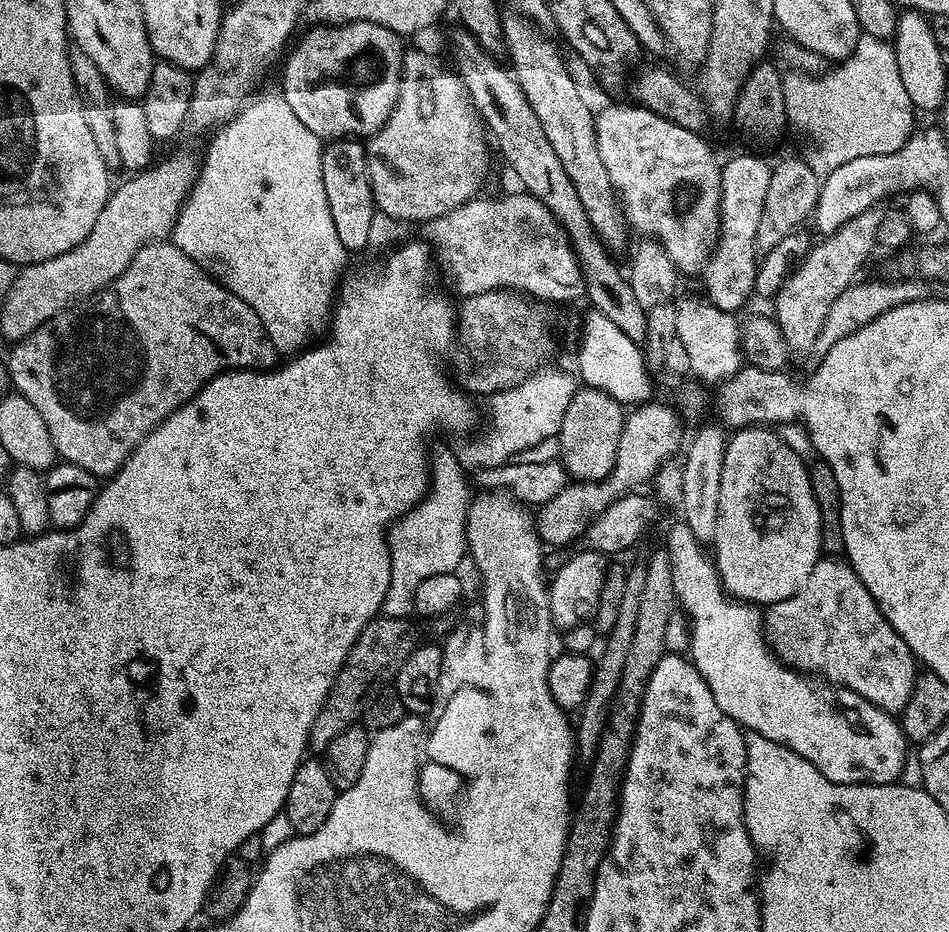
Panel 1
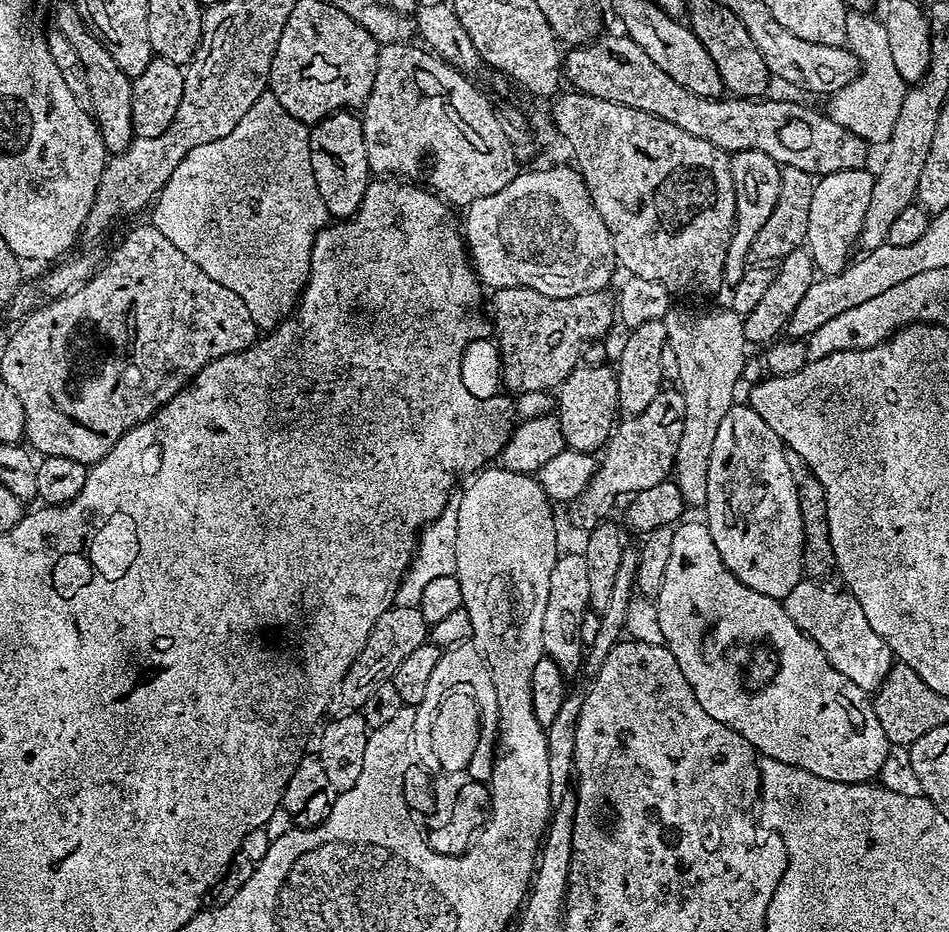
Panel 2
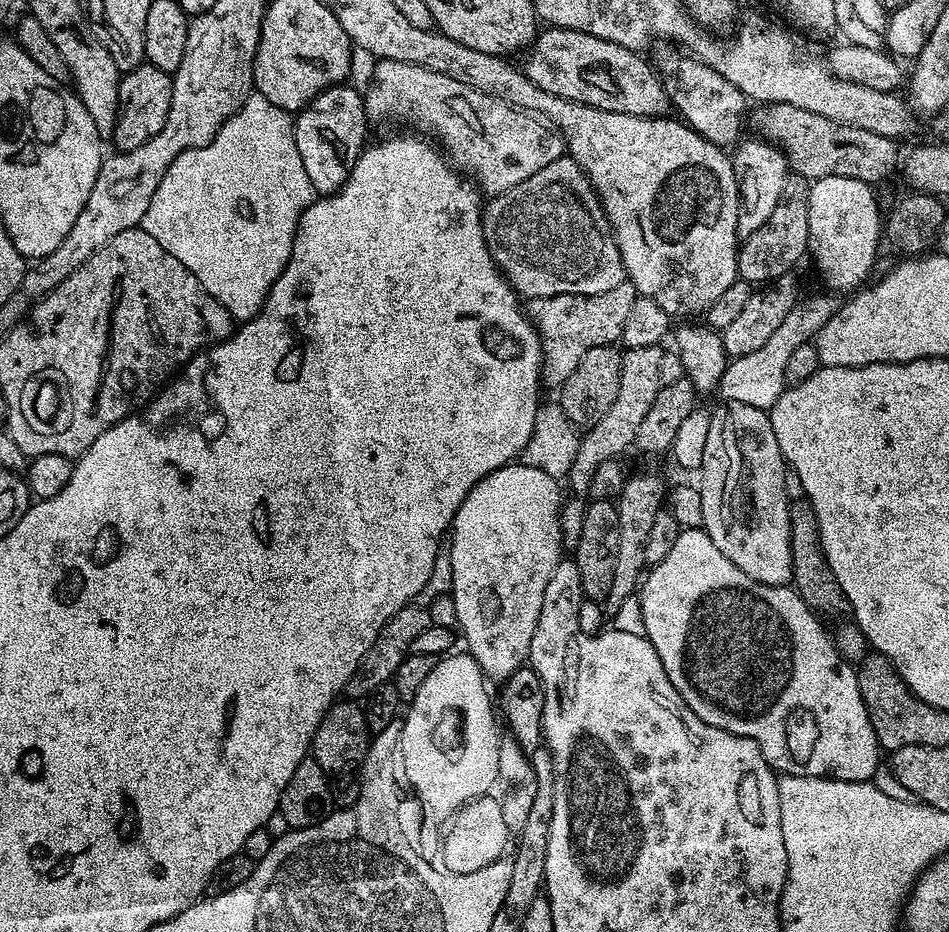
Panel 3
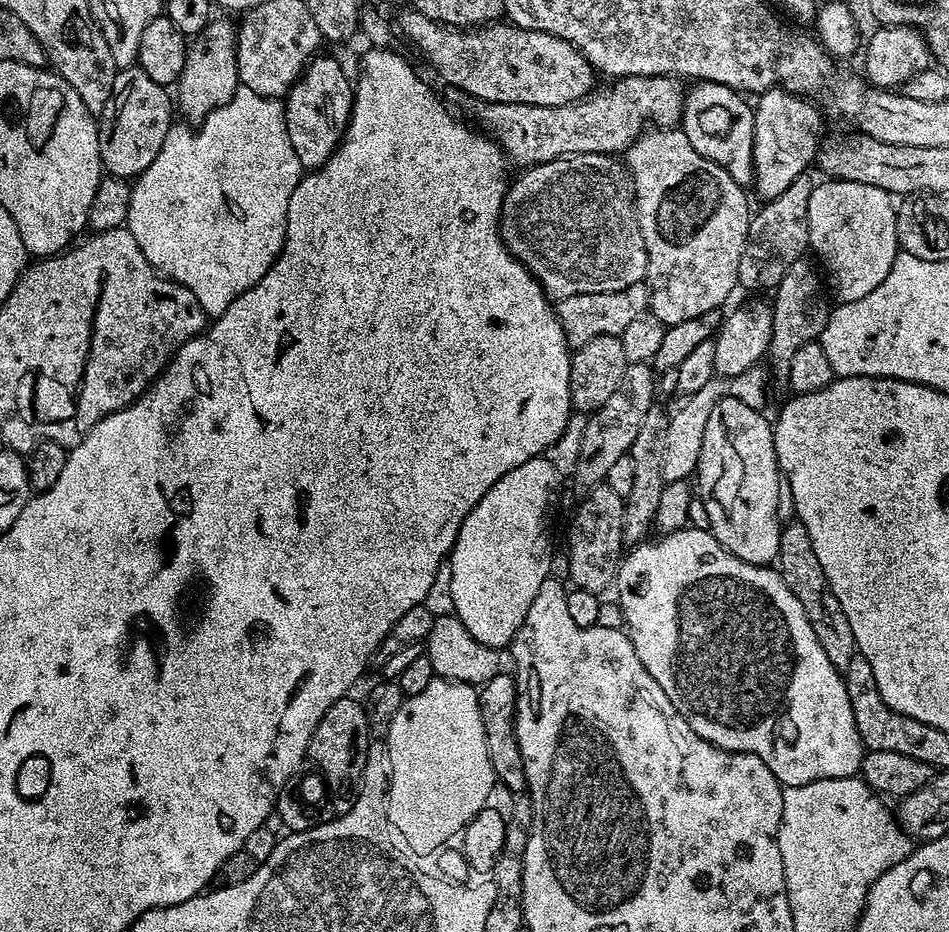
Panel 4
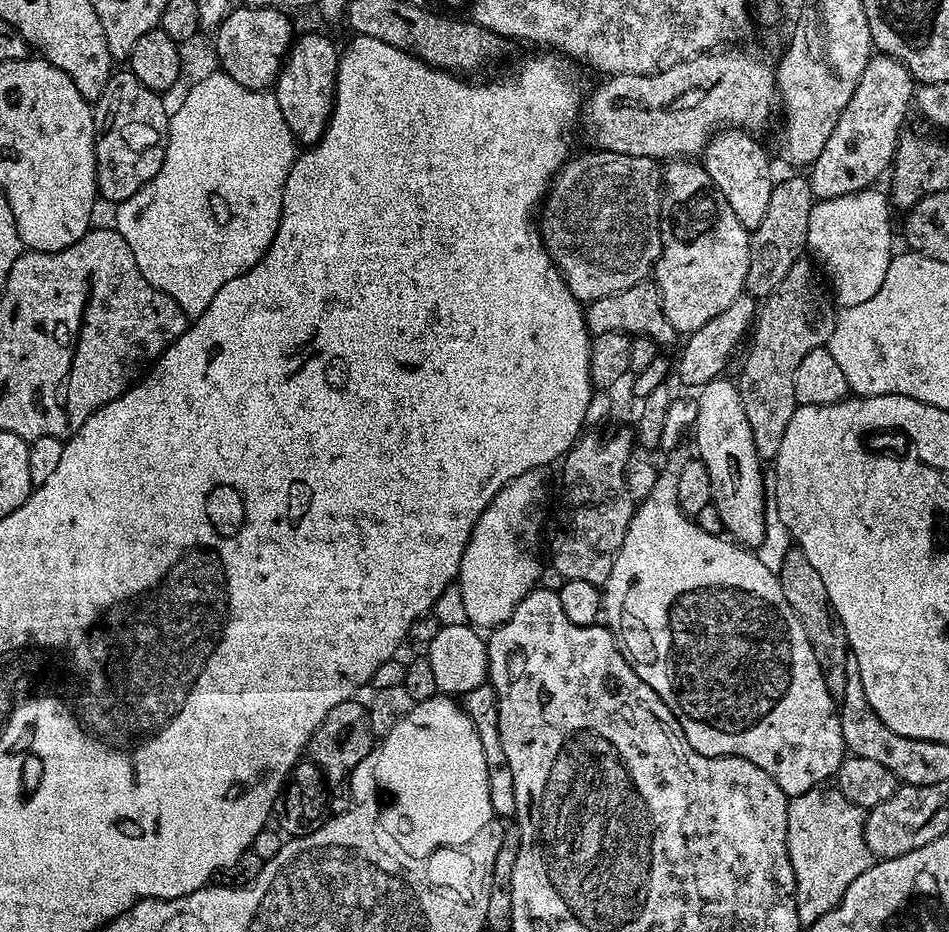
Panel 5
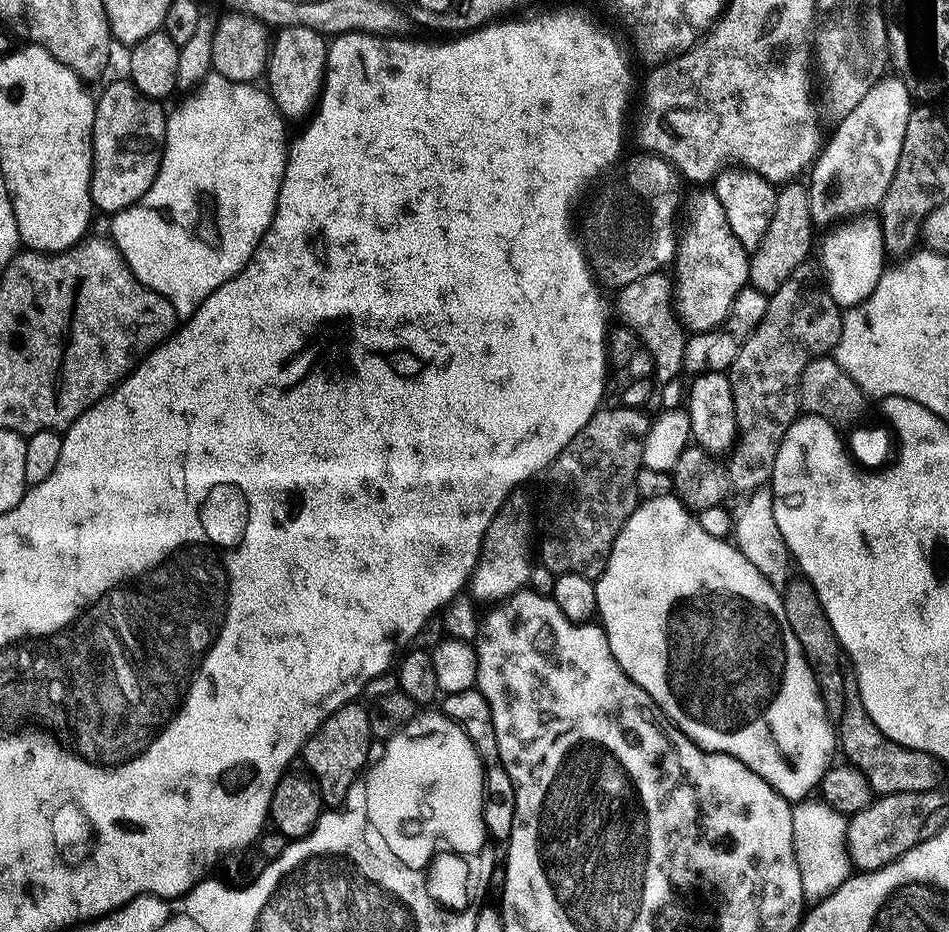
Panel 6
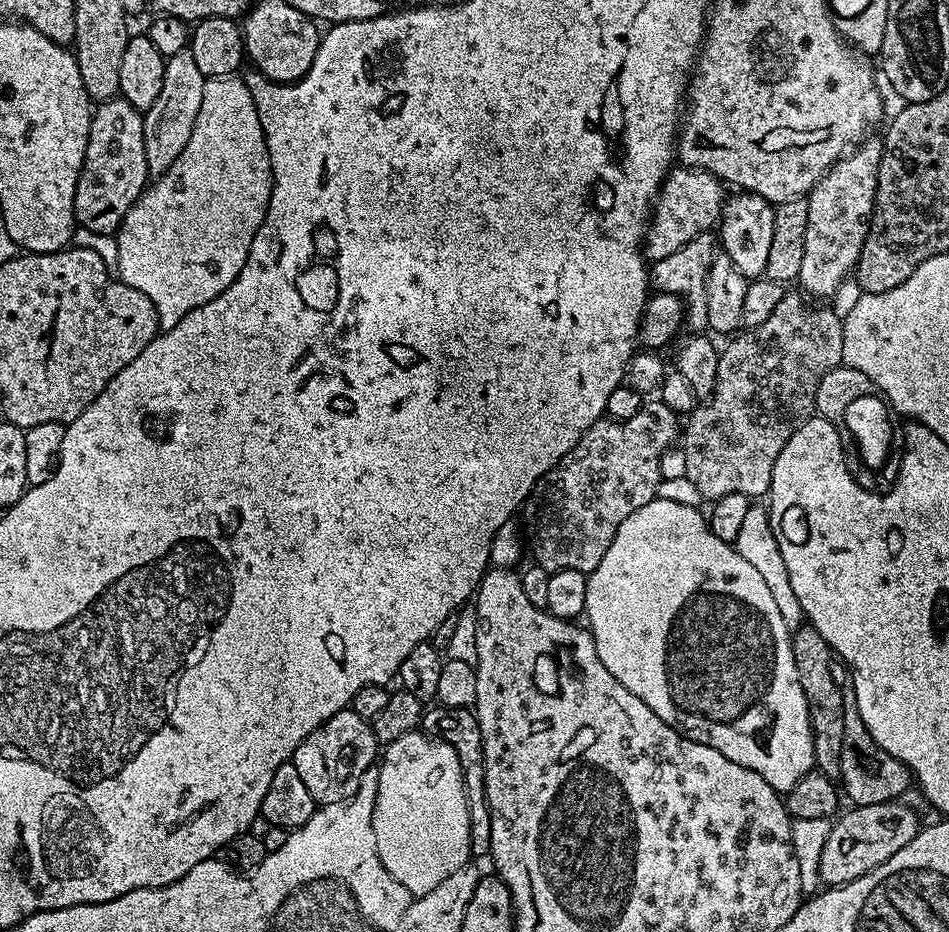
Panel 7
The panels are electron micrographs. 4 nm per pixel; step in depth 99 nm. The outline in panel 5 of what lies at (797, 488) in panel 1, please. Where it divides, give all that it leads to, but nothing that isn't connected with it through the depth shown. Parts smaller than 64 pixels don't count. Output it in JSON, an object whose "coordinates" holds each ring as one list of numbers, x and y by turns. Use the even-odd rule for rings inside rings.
{"coordinates":[[717,378,699,389,695,399,698,406,697,420,694,425,694,433,696,432,695,455,706,466,706,470,710,474,712,503,715,504,718,514,722,518,724,532,741,546,758,545,762,542,764,533,766,489,764,489,764,472,760,469,762,461,756,452,756,439,752,433,748,415,740,401,740,389,733,381,731,384,728,378]]}

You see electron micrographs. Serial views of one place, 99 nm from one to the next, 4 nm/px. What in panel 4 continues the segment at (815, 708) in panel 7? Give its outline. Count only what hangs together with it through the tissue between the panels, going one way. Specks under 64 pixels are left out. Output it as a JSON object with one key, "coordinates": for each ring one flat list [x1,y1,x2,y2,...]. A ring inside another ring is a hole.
{"coordinates":[[789,519,780,529,778,554,775,563,778,565,780,577,790,586,790,594,802,602,808,615,810,626,814,630,814,638,826,650,826,658,834,662,834,666,843,669,850,666,850,658,858,655,854,642,854,630,850,630,850,622,846,622,846,614,842,614,842,606,838,598,828,588,826,574,822,574,822,566,818,566,818,558,814,558,814,545,810,542,810,534,806,534,806,526,798,519]]}

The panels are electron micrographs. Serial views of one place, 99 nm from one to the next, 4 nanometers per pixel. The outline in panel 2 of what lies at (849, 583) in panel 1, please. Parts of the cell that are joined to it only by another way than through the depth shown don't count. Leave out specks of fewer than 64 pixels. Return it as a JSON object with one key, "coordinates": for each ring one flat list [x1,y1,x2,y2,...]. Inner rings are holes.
{"coordinates":[[812,578,801,580,782,603,794,618,794,622,815,644,820,645,825,654,832,660,833,666,865,692,875,693,888,679,894,657,890,646,870,626,862,606,847,590,835,592,832,588,823,588,823,583]]}

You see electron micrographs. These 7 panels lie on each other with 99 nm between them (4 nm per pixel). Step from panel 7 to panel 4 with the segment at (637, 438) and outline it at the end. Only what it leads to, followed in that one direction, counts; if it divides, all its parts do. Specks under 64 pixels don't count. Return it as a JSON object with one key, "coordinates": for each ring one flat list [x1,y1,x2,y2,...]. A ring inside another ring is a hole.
{"coordinates":[[606,482,590,488,583,497,584,501,576,508,572,516,572,525,568,528,566,553,570,562,569,581,575,587,604,594,613,587,616,571,620,568,623,540,623,506,625,497,619,496]]}

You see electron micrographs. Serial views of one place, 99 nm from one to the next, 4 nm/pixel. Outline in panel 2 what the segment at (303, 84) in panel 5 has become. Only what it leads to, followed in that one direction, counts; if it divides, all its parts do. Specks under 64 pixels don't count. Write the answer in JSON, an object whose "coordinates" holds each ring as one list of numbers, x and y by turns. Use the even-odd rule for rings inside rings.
{"coordinates":[[341,110,311,125,308,133,310,170,314,170,314,186,318,186,322,202,326,202,329,217,336,220,346,220,356,213,358,206,362,206,362,198,370,183,363,125,363,119,355,111]]}

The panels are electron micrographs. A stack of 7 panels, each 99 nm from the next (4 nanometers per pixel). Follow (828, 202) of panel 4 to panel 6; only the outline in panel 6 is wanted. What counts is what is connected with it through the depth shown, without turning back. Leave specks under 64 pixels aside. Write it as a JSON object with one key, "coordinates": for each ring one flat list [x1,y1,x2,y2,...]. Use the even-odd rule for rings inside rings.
{"coordinates":[[861,214,855,218,845,219,837,223,832,230,832,234,822,246,819,267,822,272,824,267,823,275,826,277,830,298,834,298,839,308,847,310,870,298,870,294,874,294,881,276,884,275,886,271,884,239,879,219,872,214]]}

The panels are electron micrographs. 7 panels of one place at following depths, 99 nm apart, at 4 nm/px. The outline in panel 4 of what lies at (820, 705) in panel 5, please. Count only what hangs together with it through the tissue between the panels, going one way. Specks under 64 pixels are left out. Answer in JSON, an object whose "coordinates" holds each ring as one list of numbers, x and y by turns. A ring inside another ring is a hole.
{"coordinates":[[760,366,752,367,742,374,734,374,733,377,713,378,702,386,693,396,687,397,677,412,673,411,667,427,666,452,662,462,662,474,665,481,688,480,698,466,698,458,702,454,702,434,706,430,706,418,710,418,710,410,714,408,723,396,733,396,746,406,763,409,768,400,768,380],[691,526,679,528,677,532,661,535,660,540,653,544,641,542,631,549,632,552,623,557,620,568,616,571,614,593,620,599,620,608,624,611,623,627,629,639,632,640,642,666,646,666,648,673,662,686,666,698,674,702,678,714,702,739,710,741,715,748,725,748,727,752,749,752,762,762,774,774,774,778,784,788,793,788,809,784,815,780,833,780,834,778,855,777,860,770,866,751,858,734,858,726,854,722,854,710,850,706,850,694,846,694,846,686,841,669,826,658,826,650,814,638,814,630,808,621,806,610,794,594,790,594,790,586,780,577,775,567,762,564,742,562,742,558,734,558,724,547,712,537,711,531,696,529]]}

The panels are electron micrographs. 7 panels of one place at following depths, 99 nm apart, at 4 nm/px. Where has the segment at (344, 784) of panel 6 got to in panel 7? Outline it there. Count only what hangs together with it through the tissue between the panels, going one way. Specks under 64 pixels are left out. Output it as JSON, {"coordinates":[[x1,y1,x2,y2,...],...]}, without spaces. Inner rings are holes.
{"coordinates":[[351,707,343,708,338,714,326,718,318,730,314,730,298,746,290,763,298,770,306,790,316,799,317,805,342,804,361,791,360,779,368,772,368,767,378,760,376,736,371,723,360,717]]}

